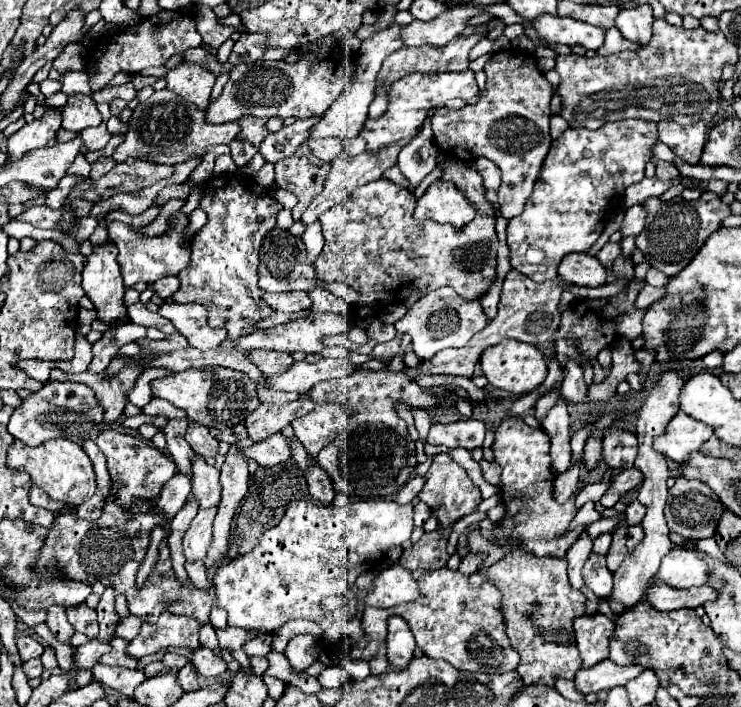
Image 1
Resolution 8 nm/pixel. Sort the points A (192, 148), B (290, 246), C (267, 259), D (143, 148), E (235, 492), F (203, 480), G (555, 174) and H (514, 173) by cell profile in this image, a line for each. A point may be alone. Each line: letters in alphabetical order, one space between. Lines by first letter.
A D
B C
E
F
G
H

